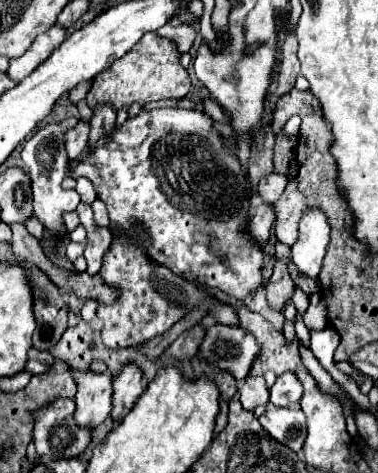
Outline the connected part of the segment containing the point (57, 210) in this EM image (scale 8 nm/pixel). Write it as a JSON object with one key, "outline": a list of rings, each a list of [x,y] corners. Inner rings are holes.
{"outline":[[[71,116],[59,124],[49,124],[49,126],[41,128],[31,140],[25,142],[23,152],[21,152],[21,158],[29,170],[29,176],[31,176],[33,214],[39,218],[39,222],[43,224],[45,232],[49,234],[49,238],[53,242],[59,242],[61,238],[65,238],[63,214],[75,210],[77,204],[81,202],[81,198],[75,190],[63,190],[61,188],[61,182],[67,176],[67,154],[65,154],[65,146],[63,146],[63,134],[65,134],[65,130],[73,128],[77,122],[79,122],[79,118]]]}

